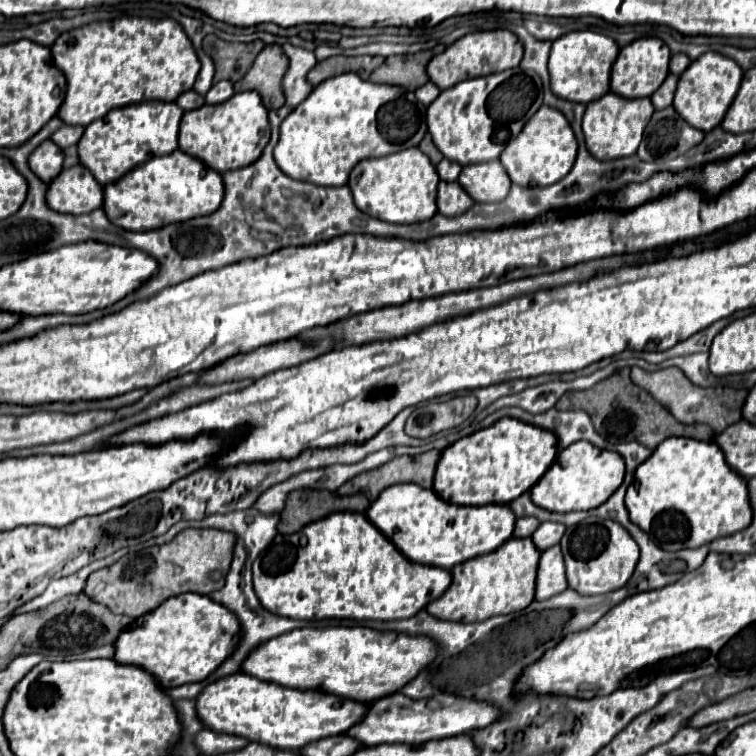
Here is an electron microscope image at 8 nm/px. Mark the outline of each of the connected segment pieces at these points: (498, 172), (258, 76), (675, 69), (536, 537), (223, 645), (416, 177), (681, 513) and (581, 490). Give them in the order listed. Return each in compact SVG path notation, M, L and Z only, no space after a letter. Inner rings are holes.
M494 159L490 163L466 165L458 177L458 183L478 203L498 203L506 199L512 187L512 181L500 159Z
M266 45L250 71L234 83L236 91L258 91L266 109L278 109L286 103L282 79L288 69L288 55L280 45Z
M676 53L676 55L672 55L672 59L670 59L670 73L680 75L680 73L686 71L688 65L690 65L690 57L684 55L684 53Z
M542 523L538 527L538 531L534 531L532 541L540 551L546 551L548 547L554 547L560 543L560 539L566 533L566 525L564 523Z
M176 595L122 633L116 643L114 659L122 665L136 665L150 671L162 687L172 689L186 683L204 681L214 673L236 649L242 639L238 617L206 595Z
M410 147L386 157L364 159L350 173L350 189L354 195L354 203L360 211L370 217L378 217L388 223L418 223L428 221L438 213L436 207L436 187L438 187L438 171L430 163L430 159L418 149Z
M688 437L662 441L636 469L634 483L626 491L626 507L630 519L664 551L698 549L718 537L744 531L752 523L748 485L742 475L728 467L714 441Z
M578 441L558 453L552 469L540 479L540 483L530 489L534 503L548 511L570 513L596 509L610 499L610 495L622 485L626 475L624 457L616 451L604 451L588 441Z

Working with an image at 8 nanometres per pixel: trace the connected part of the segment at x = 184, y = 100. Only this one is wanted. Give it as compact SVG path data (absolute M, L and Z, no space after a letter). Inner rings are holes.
M190 89L190 91L182 93L176 103L178 103L178 107L182 107L184 111L192 111L192 109L198 109L198 107L204 105L204 95L200 95L200 93L196 93L196 91Z

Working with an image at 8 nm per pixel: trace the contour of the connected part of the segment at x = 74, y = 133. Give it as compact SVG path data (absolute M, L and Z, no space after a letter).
M64 125L64 127L60 127L60 129L52 135L52 141L54 141L60 149L66 149L66 147L76 145L82 135L84 135L84 127L70 127L70 125Z

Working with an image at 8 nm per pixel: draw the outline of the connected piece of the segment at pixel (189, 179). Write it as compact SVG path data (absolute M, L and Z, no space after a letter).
M182 151L150 159L150 163L142 163L142 167L136 167L118 179L118 183L104 187L104 211L108 219L128 231L146 231L166 223L210 215L218 209L222 199L222 175L200 159L194 159Z

